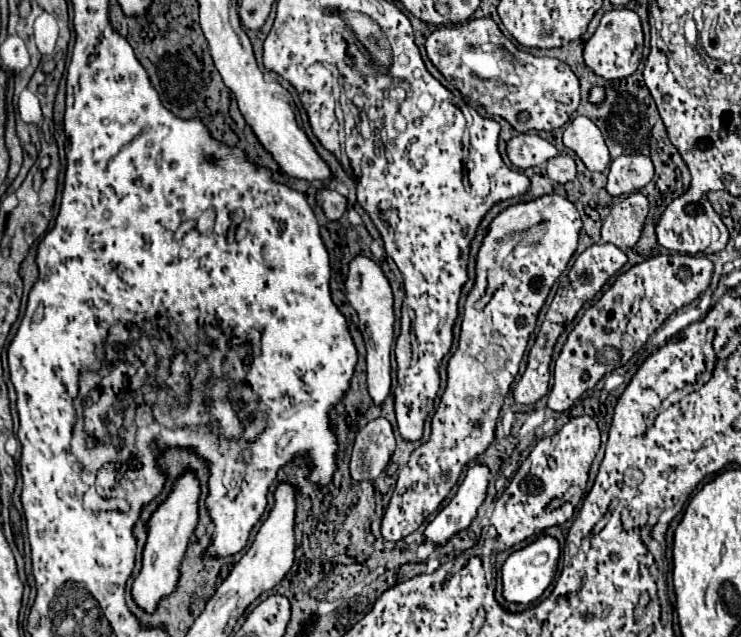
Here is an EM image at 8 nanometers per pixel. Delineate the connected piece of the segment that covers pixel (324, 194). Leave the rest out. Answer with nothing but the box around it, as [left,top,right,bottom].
[318,188,346,220]

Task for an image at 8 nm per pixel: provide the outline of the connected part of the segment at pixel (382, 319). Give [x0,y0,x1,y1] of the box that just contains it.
[346,256,394,406]

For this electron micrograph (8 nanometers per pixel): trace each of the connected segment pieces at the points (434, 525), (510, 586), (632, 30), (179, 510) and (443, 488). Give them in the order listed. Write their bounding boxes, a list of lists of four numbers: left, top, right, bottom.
[[424,464,490,546],[502,536,560,604],[584,8,644,80],[132,472,200,612],[382,194,582,542]]

